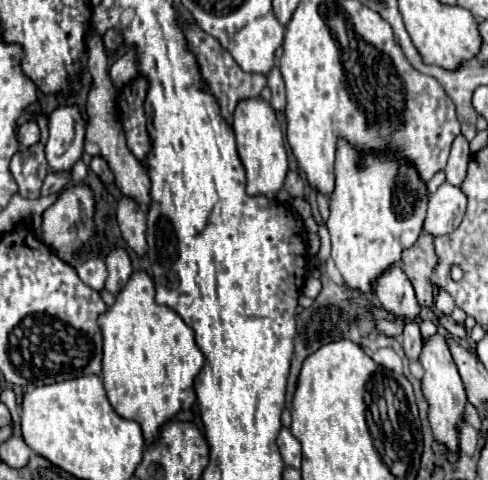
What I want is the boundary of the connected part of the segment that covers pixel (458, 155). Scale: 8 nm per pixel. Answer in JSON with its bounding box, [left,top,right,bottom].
[444,136,470,186]

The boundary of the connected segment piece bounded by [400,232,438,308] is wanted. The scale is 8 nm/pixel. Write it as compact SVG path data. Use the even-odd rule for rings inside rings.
M426 232L420 234L420 238L412 248L404 250L400 260L400 268L412 282L420 306L426 306L426 308L434 304L434 286L430 282L430 274L436 264L438 264L438 256L434 252L432 236Z

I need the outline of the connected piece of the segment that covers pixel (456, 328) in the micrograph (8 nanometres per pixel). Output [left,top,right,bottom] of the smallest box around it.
[438,315,467,339]

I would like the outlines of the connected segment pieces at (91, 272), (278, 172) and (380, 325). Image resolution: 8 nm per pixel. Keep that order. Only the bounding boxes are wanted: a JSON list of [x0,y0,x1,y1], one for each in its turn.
[[76,258,108,290],[234,98,288,200],[374,318,404,338]]

